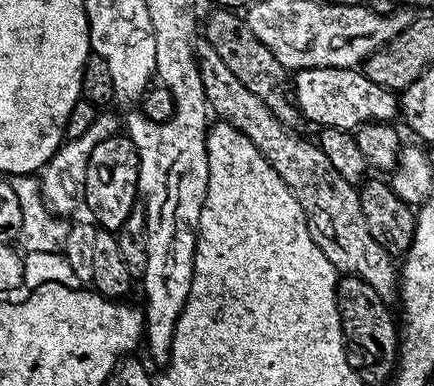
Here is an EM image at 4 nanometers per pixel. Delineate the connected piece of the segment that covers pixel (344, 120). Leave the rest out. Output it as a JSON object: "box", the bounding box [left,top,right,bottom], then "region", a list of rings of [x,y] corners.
{"box":[292,67,400,132],"region":[[[317,67],[297,72],[292,79],[292,98],[304,120],[311,119],[318,123],[319,128],[335,127],[341,131],[353,132],[363,123],[388,123],[400,111],[400,99],[395,92],[388,90],[384,85],[376,85],[376,81],[368,81],[368,77],[352,67]]]}

